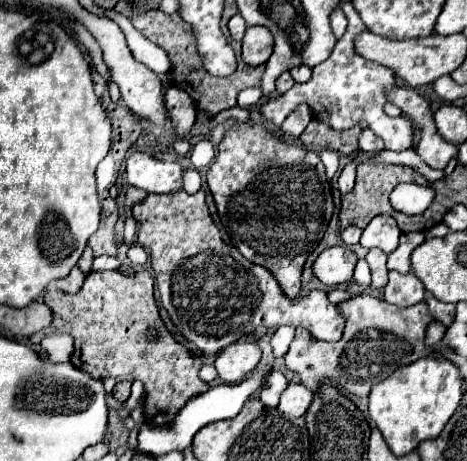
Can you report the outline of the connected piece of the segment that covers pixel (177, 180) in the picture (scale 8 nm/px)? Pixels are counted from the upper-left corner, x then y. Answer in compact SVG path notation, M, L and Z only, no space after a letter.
M135 151L125 161L125 179L129 185L147 193L171 193L183 187L183 169L175 161L159 161L147 151Z

